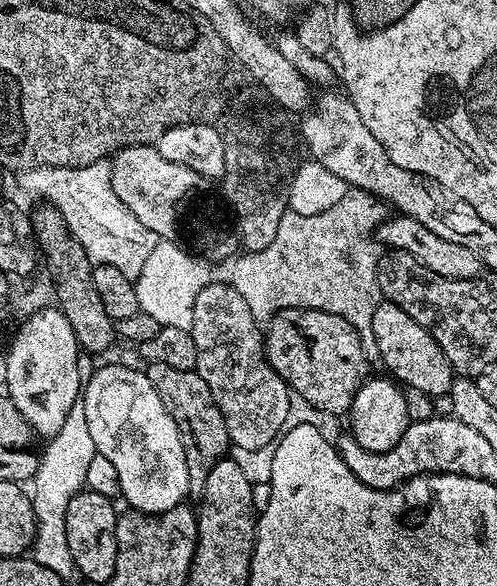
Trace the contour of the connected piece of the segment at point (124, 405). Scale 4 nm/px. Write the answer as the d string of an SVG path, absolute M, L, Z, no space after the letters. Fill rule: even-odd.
M110 363L107 367L100 368L91 379L89 376L85 380L80 402L84 405L84 418L92 433L95 452L108 457L116 469L121 498L126 498L125 506L140 511L143 515L159 515L173 507L183 506L184 500L189 496L190 486L180 429L176 421L172 421L168 409L164 409L164 401L160 401L160 393L156 393L145 370L137 371L122 363Z

